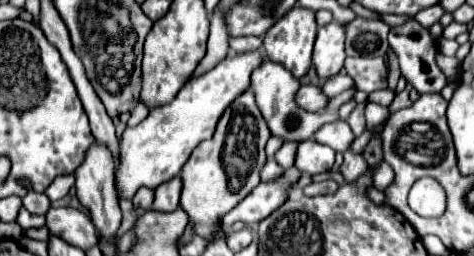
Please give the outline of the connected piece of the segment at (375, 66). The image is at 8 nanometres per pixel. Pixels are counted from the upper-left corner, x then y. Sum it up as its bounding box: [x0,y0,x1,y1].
[345,58,387,92]

